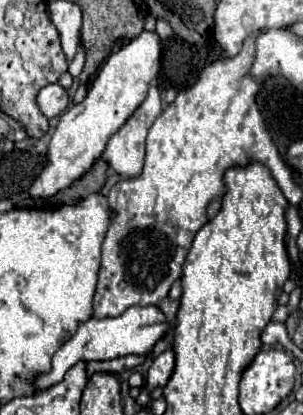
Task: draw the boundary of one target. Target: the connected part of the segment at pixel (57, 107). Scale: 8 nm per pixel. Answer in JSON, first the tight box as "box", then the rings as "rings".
{"box":[38,84,70,118],"rings":[[[48,84],[44,86],[40,92],[38,92],[38,106],[40,106],[40,112],[46,116],[46,118],[54,118],[58,114],[62,114],[70,102],[68,98],[68,92],[60,86],[60,84]]]}

